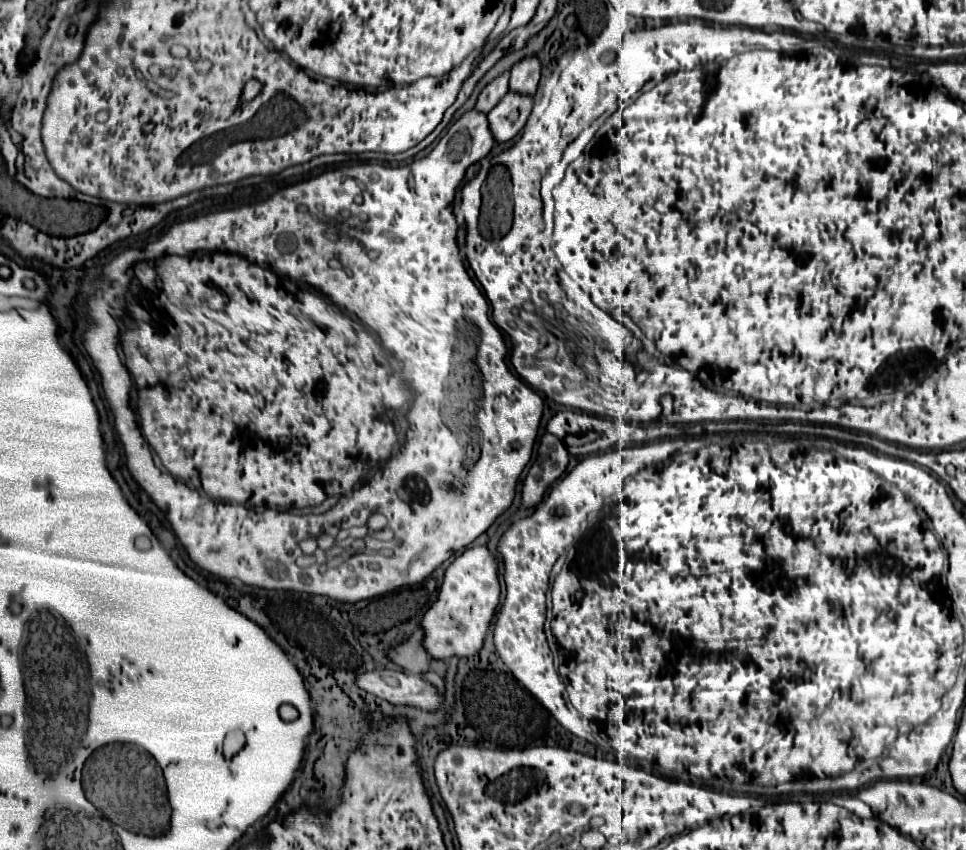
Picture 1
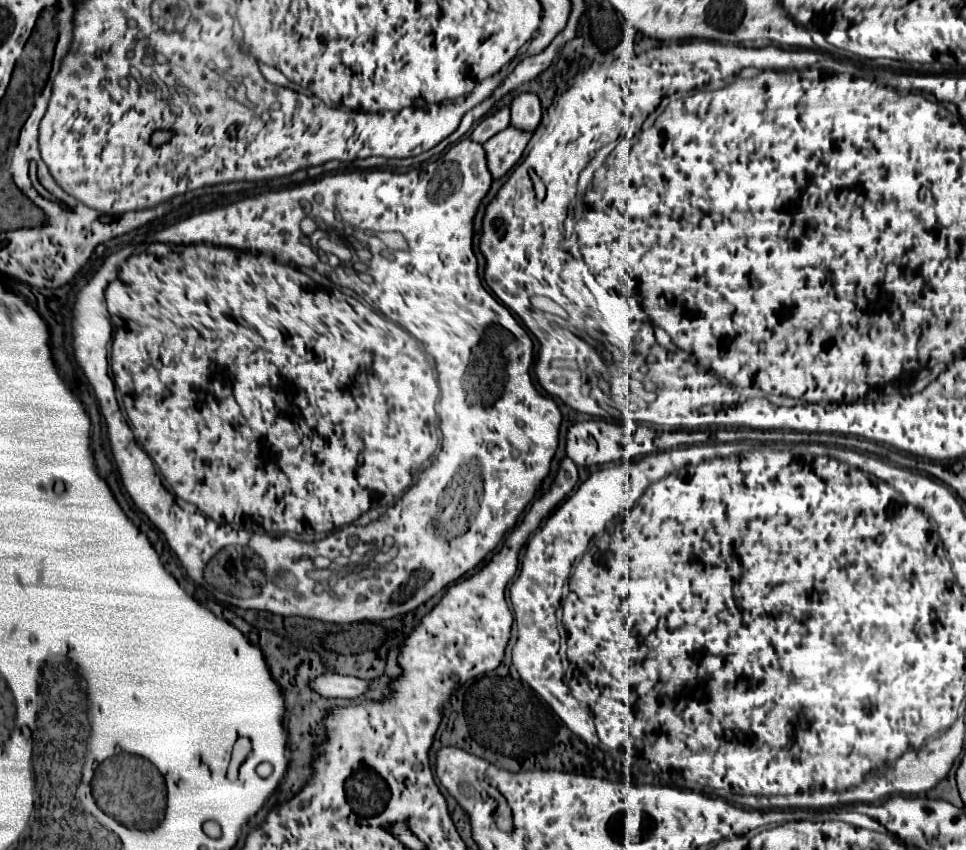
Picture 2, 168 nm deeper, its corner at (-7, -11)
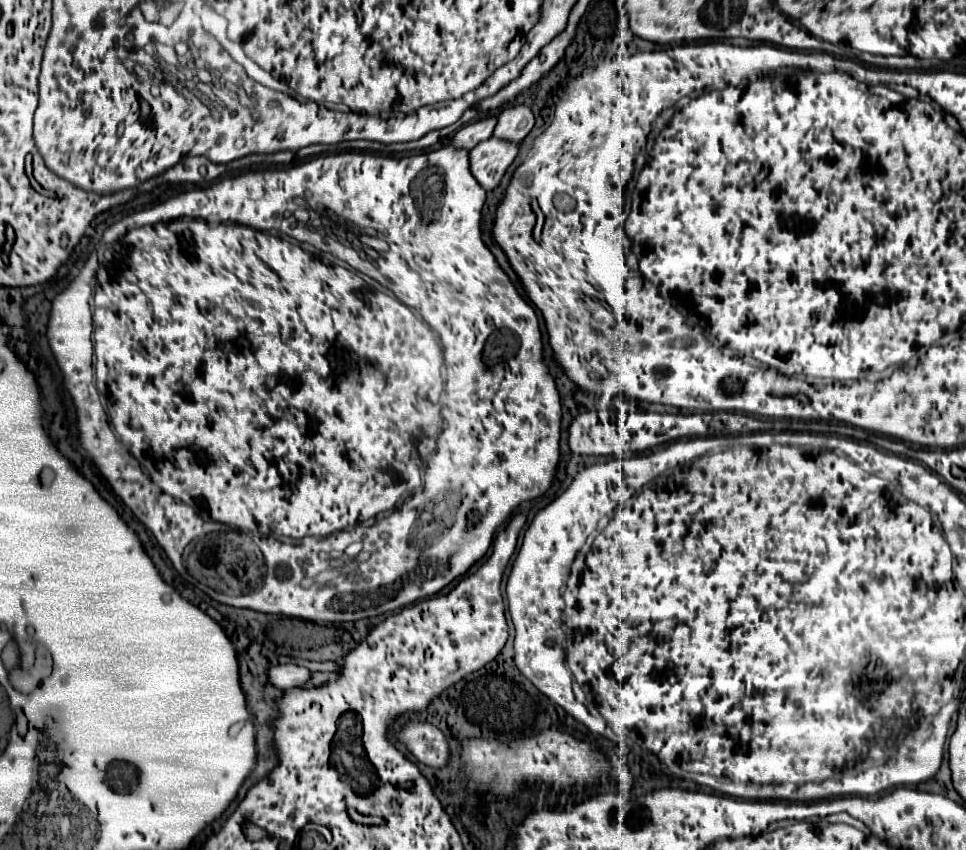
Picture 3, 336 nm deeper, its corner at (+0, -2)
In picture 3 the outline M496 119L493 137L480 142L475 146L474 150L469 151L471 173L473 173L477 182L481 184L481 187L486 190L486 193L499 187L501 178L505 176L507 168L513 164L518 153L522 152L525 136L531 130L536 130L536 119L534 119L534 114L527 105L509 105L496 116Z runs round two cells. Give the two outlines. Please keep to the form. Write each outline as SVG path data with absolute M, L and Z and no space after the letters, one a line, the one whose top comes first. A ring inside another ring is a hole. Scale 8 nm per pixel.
M509 105L496 116L493 136L499 140L523 146L525 136L536 130L536 119L527 105Z
M493 136L469 151L471 173L486 193L499 187L501 178L505 176L507 168L513 164L518 153L522 152L521 149L520 145Z

